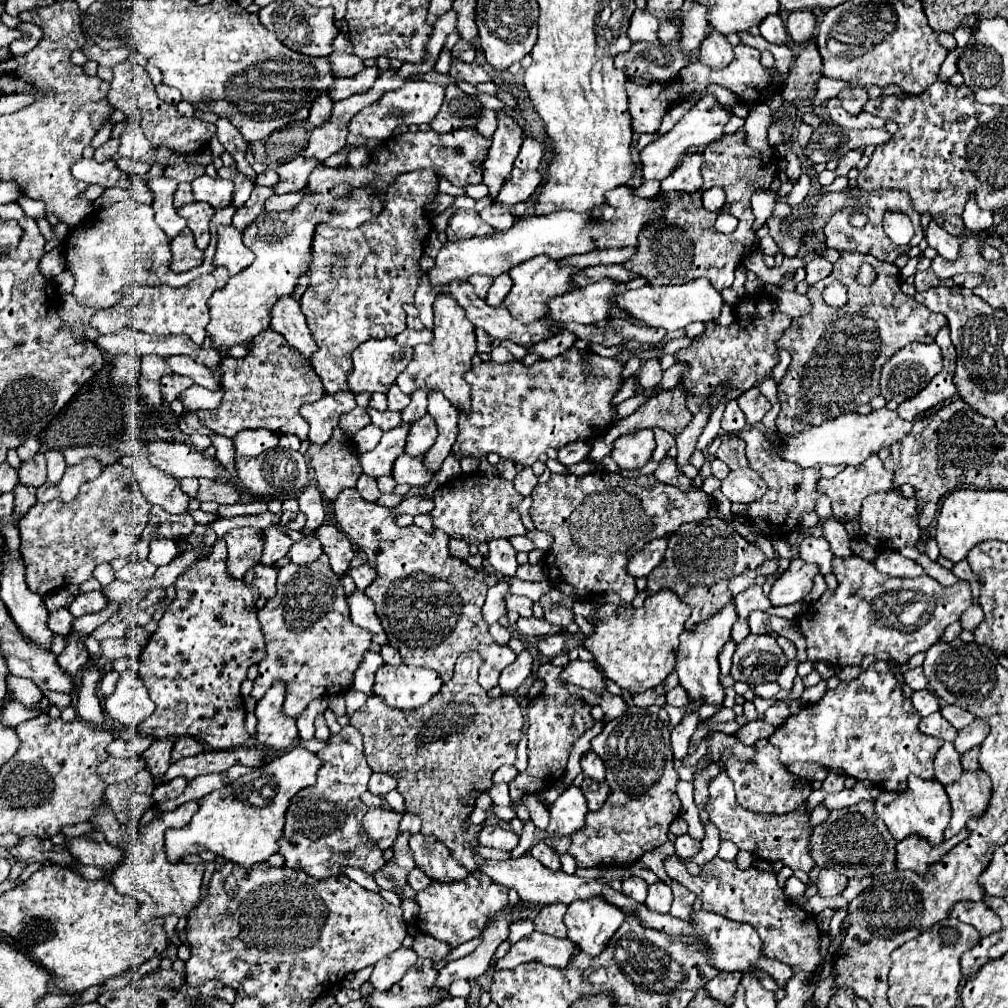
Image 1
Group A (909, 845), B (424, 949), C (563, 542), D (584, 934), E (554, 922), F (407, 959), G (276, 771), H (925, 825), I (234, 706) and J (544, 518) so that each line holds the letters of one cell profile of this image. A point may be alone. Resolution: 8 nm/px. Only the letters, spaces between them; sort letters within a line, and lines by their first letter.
A
B
C J
D
E
F
G
H
I

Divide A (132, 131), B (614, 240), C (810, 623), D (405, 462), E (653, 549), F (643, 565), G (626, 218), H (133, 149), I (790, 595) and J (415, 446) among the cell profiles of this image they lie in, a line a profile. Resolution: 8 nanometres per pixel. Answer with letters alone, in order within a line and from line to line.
A H
B G
C
D
E F
I
J

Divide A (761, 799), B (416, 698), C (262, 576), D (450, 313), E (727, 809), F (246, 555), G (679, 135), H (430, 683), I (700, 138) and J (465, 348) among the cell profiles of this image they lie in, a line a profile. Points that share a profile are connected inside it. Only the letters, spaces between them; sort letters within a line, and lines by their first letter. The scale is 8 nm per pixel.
A
B H
C
D J
E
F
G I

